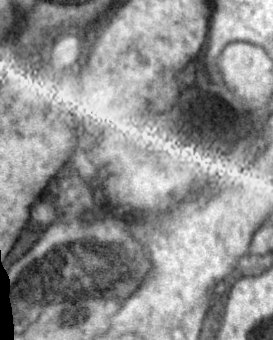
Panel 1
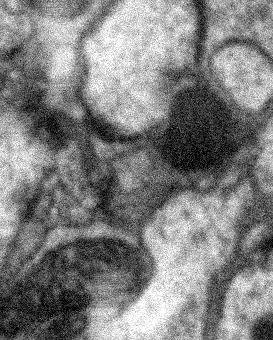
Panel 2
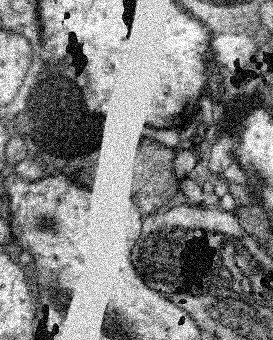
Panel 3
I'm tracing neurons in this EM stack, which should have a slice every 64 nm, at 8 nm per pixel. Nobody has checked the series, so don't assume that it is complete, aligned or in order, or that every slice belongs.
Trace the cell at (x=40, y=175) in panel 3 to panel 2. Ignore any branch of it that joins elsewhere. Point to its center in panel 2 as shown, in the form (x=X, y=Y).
(x=232, y=176)

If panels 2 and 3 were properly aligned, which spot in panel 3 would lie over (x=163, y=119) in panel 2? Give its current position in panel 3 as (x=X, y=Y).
(x=89, y=104)

